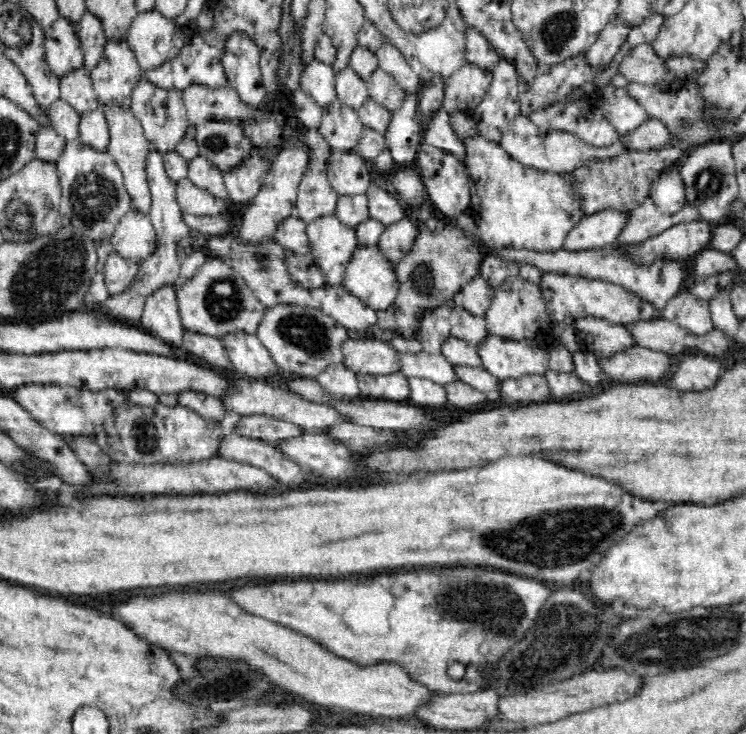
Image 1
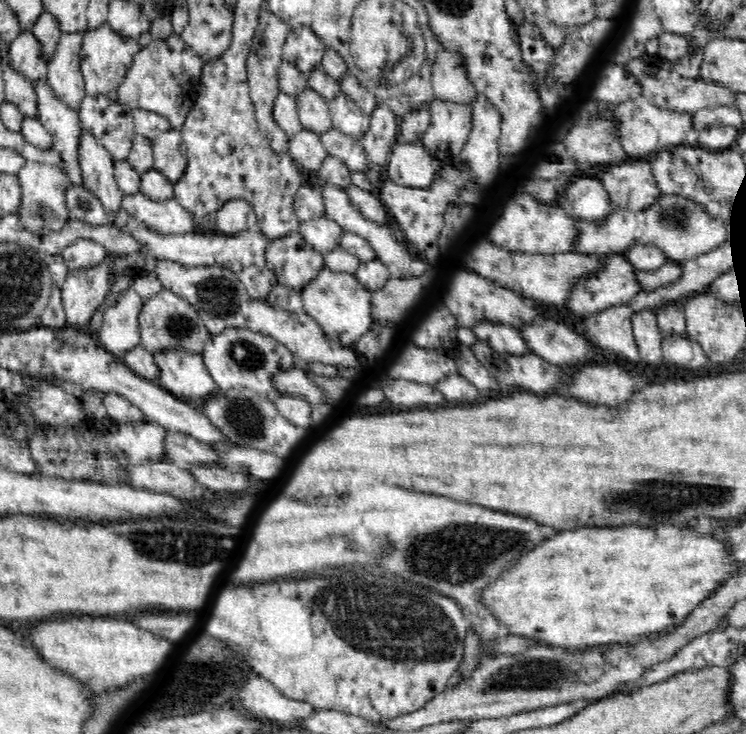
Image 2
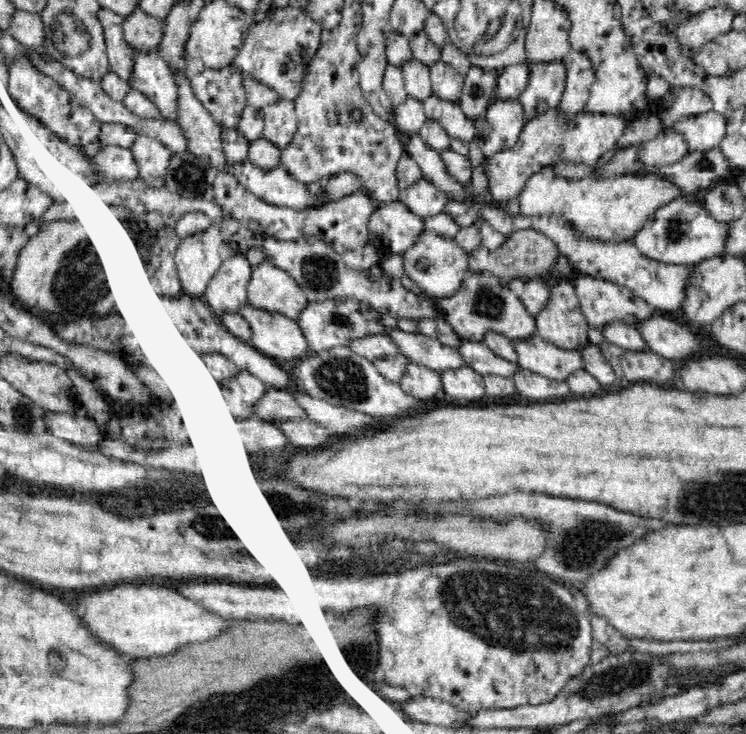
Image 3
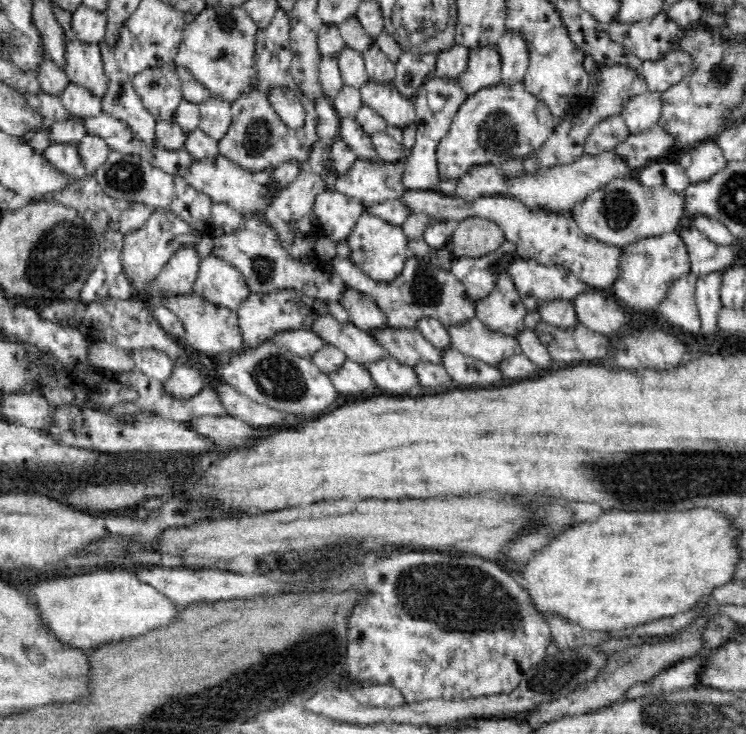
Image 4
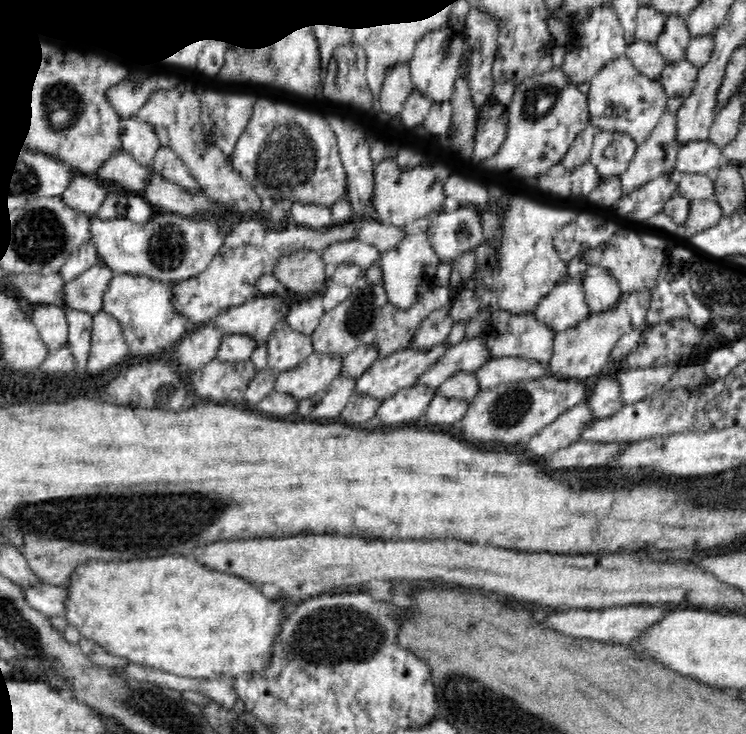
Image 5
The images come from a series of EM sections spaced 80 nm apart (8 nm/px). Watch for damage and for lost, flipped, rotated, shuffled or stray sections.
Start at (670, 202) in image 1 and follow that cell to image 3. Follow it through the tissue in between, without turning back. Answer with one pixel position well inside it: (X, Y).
(725, 202)

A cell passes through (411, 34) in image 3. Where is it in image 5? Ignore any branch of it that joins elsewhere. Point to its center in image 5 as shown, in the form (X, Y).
(432, 70)

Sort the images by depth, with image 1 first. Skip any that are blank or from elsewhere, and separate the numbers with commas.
1, 2, 3, 4, 5

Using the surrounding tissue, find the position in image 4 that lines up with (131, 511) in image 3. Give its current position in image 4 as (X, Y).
(107, 499)

